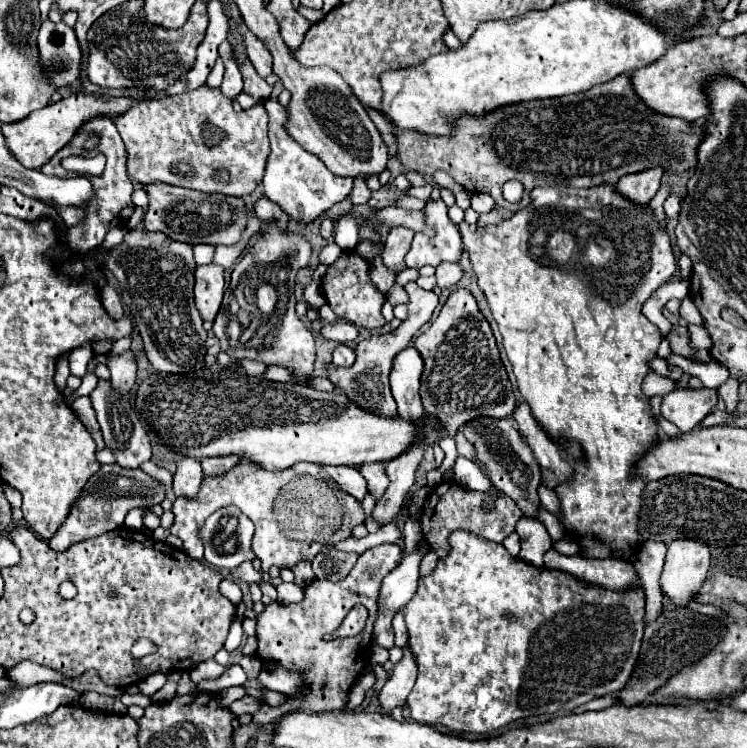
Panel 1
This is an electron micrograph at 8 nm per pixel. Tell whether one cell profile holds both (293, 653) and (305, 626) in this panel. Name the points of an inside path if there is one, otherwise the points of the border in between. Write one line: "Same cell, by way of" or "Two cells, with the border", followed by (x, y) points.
Same cell, by way of (301, 641)

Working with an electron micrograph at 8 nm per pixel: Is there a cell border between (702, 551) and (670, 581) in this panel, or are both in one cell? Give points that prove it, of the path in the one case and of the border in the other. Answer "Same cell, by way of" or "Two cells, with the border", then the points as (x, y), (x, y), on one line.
Same cell, by way of (689, 568)

